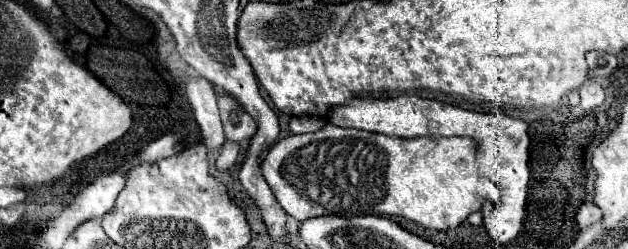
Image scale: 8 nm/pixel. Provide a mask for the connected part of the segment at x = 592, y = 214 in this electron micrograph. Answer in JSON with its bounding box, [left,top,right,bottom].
[575,203,601,227]

